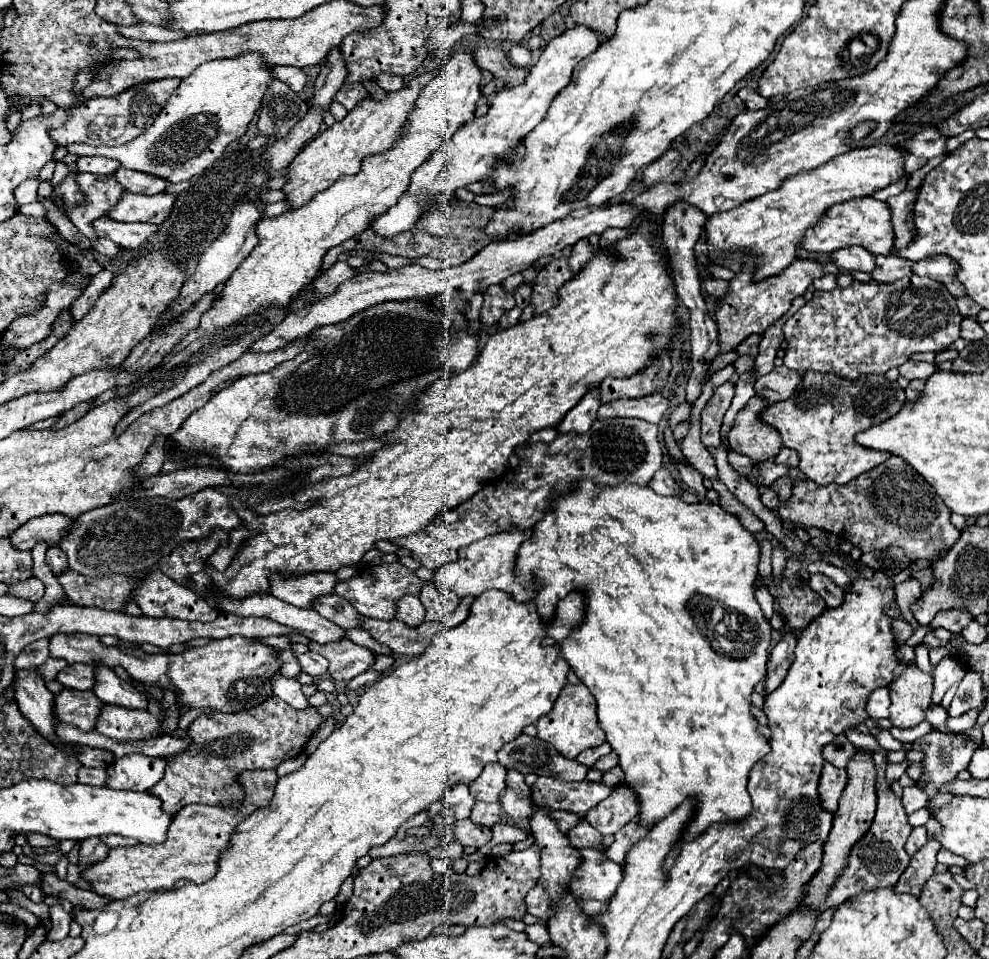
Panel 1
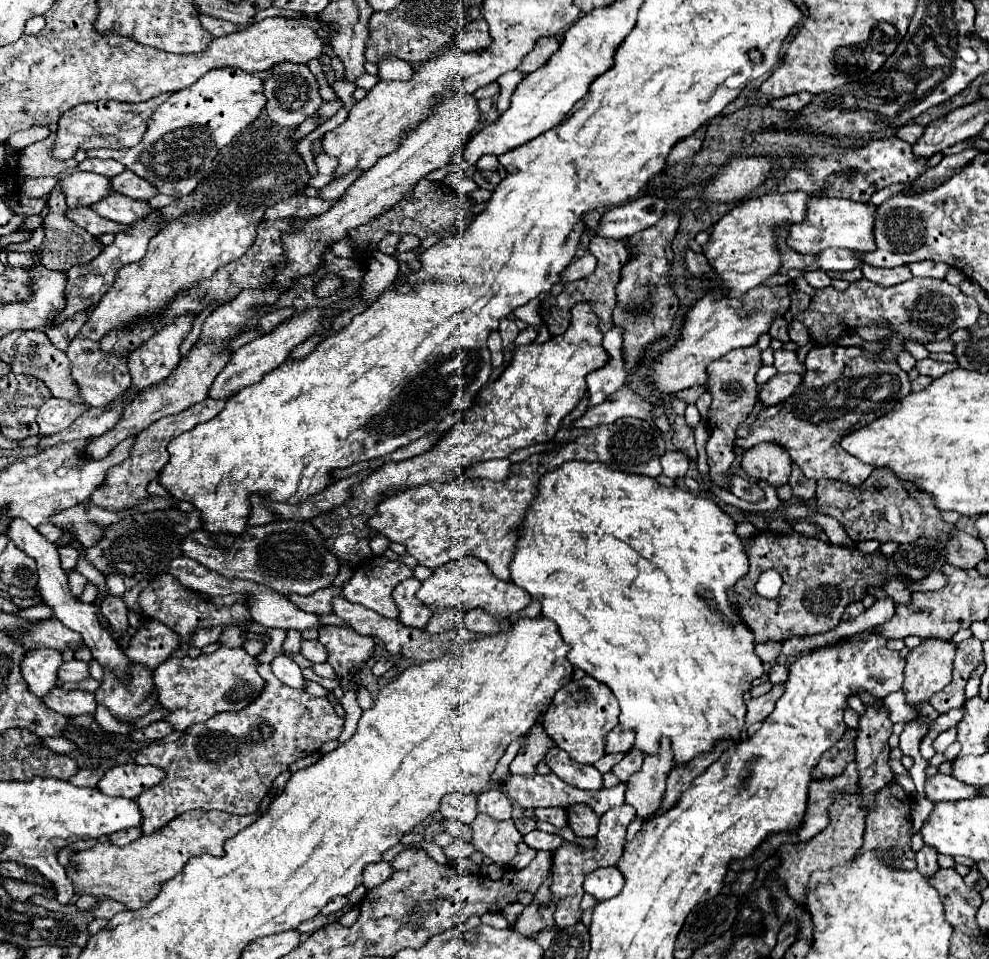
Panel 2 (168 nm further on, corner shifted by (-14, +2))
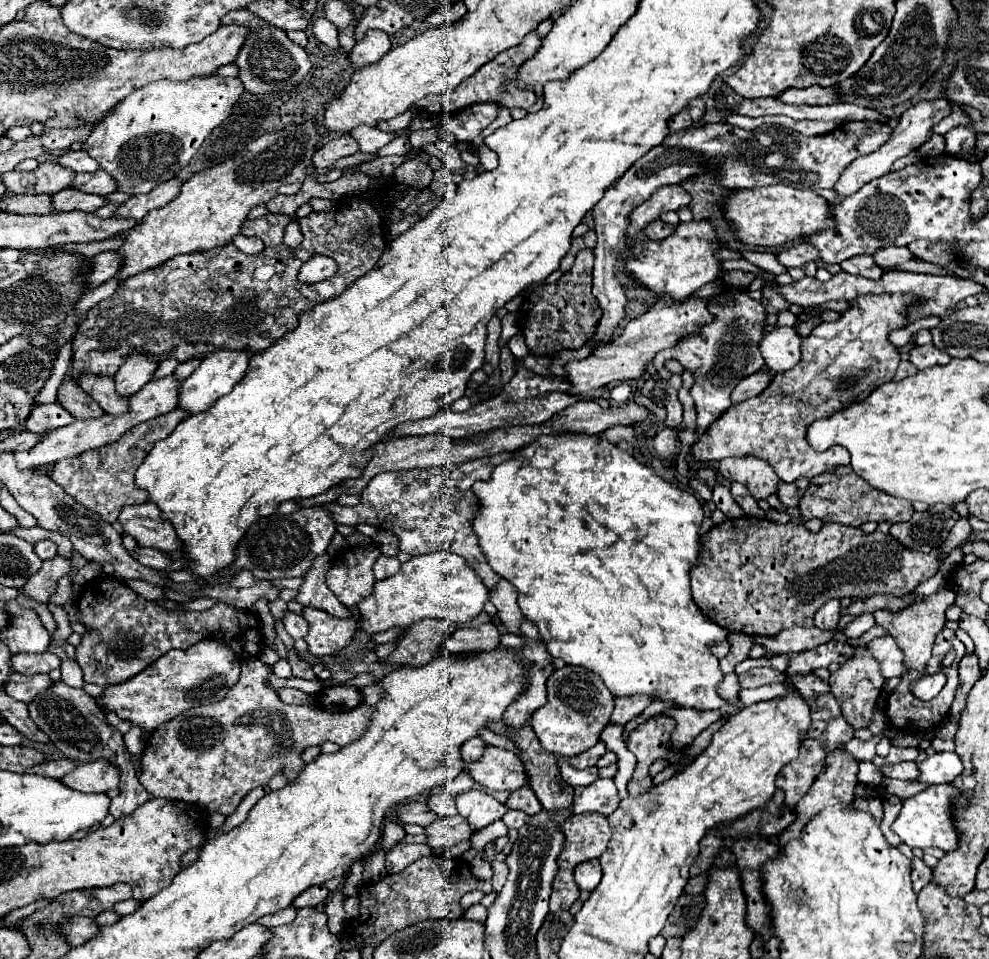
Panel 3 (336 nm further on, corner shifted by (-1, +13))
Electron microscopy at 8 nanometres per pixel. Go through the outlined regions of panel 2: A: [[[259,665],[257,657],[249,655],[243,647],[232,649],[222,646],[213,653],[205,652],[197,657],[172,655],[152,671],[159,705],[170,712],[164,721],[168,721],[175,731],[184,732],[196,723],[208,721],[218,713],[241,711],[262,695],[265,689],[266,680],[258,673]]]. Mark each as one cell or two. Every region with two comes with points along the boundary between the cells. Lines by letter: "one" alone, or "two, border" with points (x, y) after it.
A: one

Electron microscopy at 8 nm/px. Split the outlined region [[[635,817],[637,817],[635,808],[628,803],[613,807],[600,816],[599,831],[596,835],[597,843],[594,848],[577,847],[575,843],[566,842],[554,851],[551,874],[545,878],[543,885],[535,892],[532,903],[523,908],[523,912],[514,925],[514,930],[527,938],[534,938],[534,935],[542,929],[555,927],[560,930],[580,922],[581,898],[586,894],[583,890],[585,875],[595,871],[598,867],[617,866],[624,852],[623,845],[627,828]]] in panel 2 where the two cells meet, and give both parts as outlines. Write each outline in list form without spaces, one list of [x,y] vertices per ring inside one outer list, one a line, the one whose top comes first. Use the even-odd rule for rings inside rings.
[[[628,803],[613,807],[611,810],[606,811],[603,816],[600,816],[599,831],[596,835],[597,843],[594,848],[577,847],[575,843],[566,842],[554,851],[550,890],[555,905],[555,928],[560,930],[580,922],[582,917],[581,898],[586,894],[585,890],[583,890],[585,875],[595,871],[598,867],[617,866],[617,862],[619,862],[624,852],[623,845],[626,839],[627,828],[635,817],[637,817],[635,808],[628,805]]]
[[[552,874],[545,878],[543,885],[535,892],[532,903],[523,908],[514,925],[514,930],[519,934],[534,938],[542,929],[554,927],[555,905],[550,890],[551,883]]]

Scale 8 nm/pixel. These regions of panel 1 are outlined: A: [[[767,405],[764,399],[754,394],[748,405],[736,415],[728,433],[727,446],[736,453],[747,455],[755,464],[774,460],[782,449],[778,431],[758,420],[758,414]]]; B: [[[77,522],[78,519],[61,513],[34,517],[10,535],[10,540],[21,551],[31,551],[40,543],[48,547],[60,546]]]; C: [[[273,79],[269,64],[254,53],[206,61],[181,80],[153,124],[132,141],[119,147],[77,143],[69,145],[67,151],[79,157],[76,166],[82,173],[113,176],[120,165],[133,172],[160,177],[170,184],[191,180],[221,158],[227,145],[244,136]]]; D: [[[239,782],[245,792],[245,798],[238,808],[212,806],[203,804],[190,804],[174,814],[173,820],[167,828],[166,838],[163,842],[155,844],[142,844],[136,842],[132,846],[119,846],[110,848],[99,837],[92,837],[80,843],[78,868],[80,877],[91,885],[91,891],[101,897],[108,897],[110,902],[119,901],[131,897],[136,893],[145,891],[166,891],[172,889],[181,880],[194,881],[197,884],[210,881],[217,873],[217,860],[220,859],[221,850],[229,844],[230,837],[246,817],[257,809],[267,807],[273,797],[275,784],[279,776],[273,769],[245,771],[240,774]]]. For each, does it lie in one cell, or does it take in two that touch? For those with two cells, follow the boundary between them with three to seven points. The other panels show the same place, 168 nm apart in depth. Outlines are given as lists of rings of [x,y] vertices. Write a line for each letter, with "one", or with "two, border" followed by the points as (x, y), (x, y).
A: one
B: one
C: two, border (79, 157), (100, 155), (113, 158), (119, 164)
D: two, border (110, 848), (97, 862), (79, 862)

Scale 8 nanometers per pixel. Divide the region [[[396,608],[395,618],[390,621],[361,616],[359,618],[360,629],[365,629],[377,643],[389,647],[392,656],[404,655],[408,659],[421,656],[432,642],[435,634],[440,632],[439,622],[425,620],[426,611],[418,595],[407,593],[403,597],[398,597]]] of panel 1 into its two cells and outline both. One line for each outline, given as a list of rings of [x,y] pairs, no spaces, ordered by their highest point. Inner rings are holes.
[[[407,593],[403,597],[398,597],[396,602],[396,615],[394,619],[403,621],[403,623],[418,627],[425,621],[425,608],[423,607],[418,595]]]
[[[361,616],[359,618],[360,629],[365,629],[377,643],[389,647],[392,656],[404,655],[408,659],[416,656],[421,656],[427,649],[427,646],[432,642],[435,634],[440,632],[439,622],[423,621],[418,627],[411,627],[403,621],[398,619],[391,619],[390,621],[373,619],[370,617]]]

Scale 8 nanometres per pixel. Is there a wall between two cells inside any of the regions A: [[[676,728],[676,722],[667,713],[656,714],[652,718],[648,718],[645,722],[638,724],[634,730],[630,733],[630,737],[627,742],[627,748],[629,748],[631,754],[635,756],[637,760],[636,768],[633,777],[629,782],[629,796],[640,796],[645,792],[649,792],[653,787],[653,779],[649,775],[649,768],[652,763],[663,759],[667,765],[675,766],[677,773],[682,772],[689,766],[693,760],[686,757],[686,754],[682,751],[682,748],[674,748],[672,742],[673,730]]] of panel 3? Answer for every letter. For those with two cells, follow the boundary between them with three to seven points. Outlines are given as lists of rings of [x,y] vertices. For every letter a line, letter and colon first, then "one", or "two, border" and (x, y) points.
A: one

